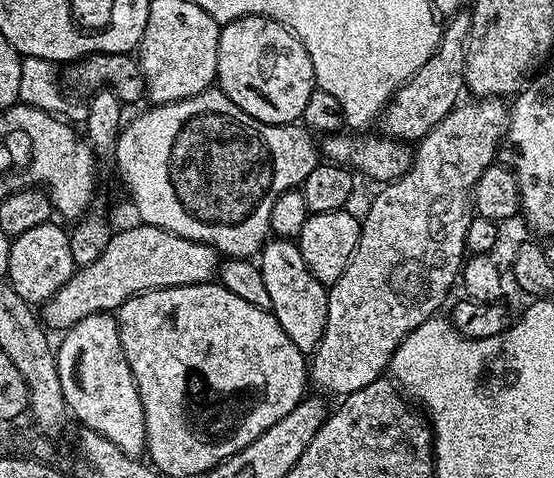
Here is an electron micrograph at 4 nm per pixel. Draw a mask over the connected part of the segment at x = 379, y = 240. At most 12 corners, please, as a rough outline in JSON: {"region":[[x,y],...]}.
{"region":[[460,102],[378,188],[309,383],[346,397],[447,299],[509,107]]}

